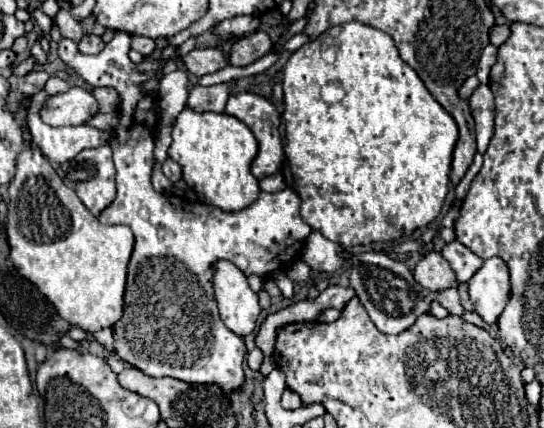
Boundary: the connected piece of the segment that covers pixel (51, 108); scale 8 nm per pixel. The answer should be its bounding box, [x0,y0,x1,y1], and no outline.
[40,88,98,126]

